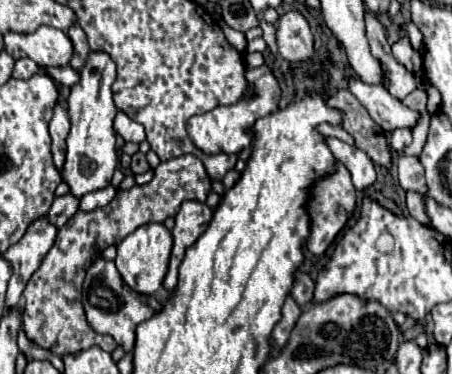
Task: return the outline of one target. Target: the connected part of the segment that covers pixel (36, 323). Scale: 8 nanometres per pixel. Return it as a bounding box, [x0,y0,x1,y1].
[23,155,211,355]

